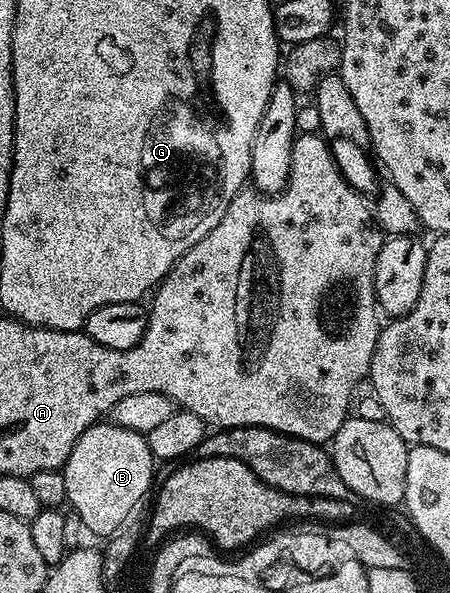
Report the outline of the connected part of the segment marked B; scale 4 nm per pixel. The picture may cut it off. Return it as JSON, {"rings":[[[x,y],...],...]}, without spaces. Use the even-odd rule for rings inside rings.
{"rings":[[[101,421],[94,424],[74,445],[70,457],[63,465],[64,480],[66,481],[67,502],[71,510],[76,511],[81,517],[83,530],[93,531],[101,537],[109,537],[119,529],[119,525],[129,514],[129,510],[145,502],[144,494],[152,483],[152,466],[154,460],[152,450],[148,448],[148,440],[137,431],[131,431],[125,427],[119,427],[111,421]]]}

